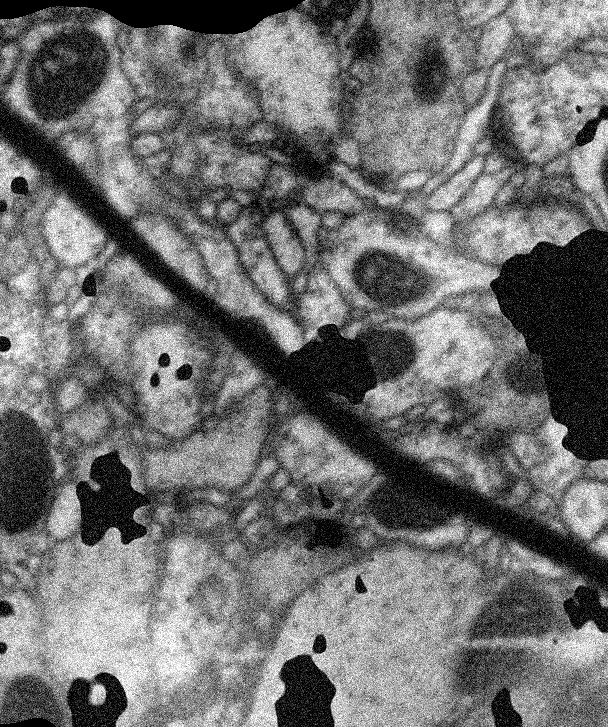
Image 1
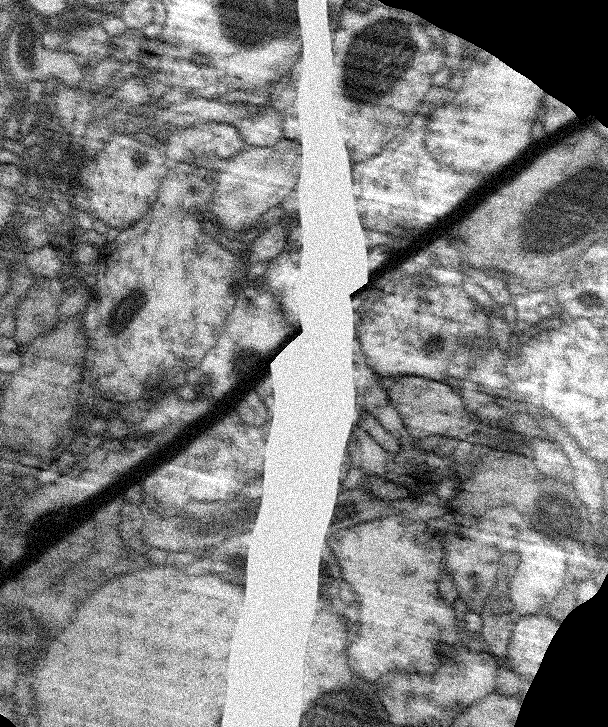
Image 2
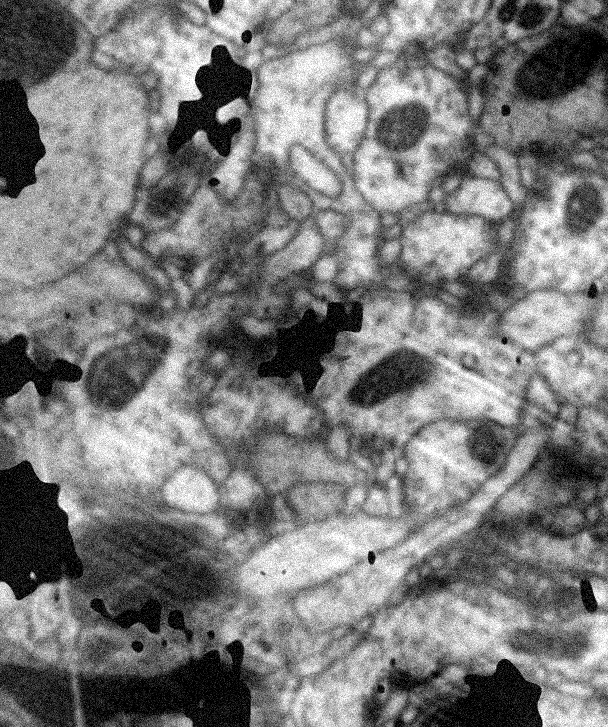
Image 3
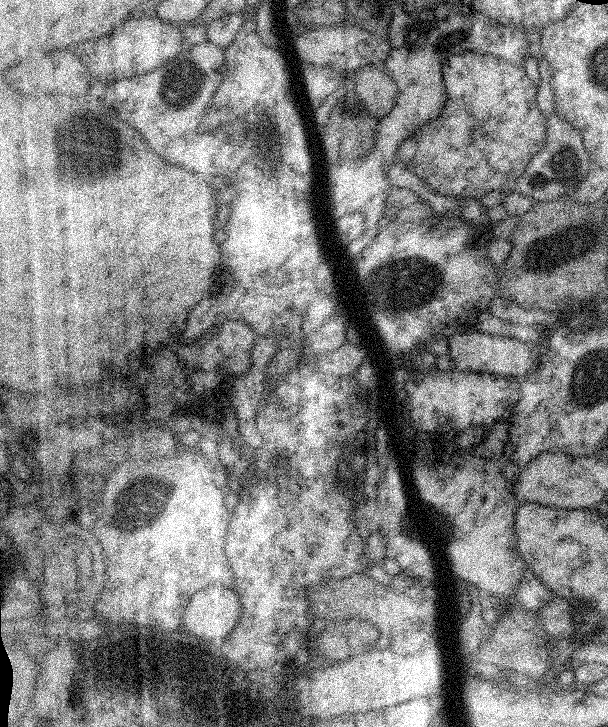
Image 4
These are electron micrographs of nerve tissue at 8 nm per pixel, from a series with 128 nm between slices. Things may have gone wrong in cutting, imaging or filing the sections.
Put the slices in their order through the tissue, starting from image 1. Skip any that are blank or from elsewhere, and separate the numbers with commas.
1, 2, 3, 4

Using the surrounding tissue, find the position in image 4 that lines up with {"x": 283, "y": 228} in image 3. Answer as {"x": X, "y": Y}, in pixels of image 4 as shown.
{"x": 337, "y": 359}

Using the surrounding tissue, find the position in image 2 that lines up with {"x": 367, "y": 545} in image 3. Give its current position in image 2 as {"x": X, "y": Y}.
{"x": 16, "y": 223}

